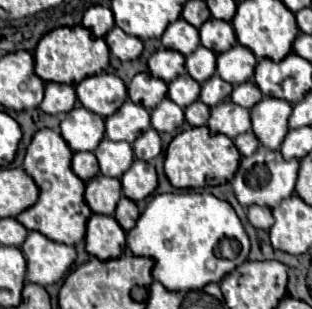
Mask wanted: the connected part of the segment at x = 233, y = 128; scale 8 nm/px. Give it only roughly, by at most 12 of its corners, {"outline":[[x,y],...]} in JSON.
{"outline":[[232,101],[212,107],[208,129],[234,139],[252,129],[250,111]]}

